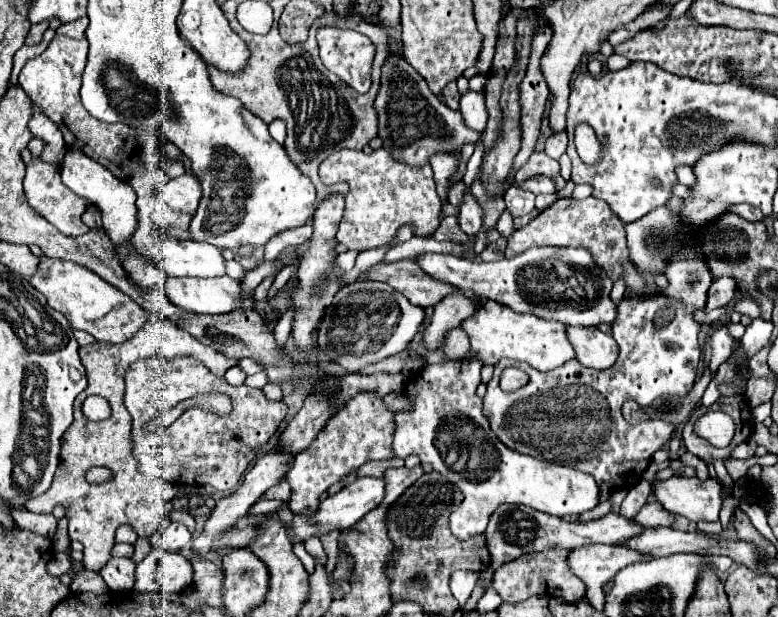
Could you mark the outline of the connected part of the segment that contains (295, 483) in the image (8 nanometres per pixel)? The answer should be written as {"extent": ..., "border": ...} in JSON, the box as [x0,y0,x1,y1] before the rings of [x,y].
{"extent":[287,392,395,514],"border":[[[361,392],[351,402],[347,402],[319,432],[309,448],[295,456],[295,462],[287,474],[291,486],[289,508],[293,514],[311,514],[319,504],[319,496],[329,490],[333,484],[345,480],[351,472],[363,466],[369,460],[389,460],[395,454],[391,452],[391,436],[395,434],[395,414],[387,410],[383,398],[375,392]]]}

